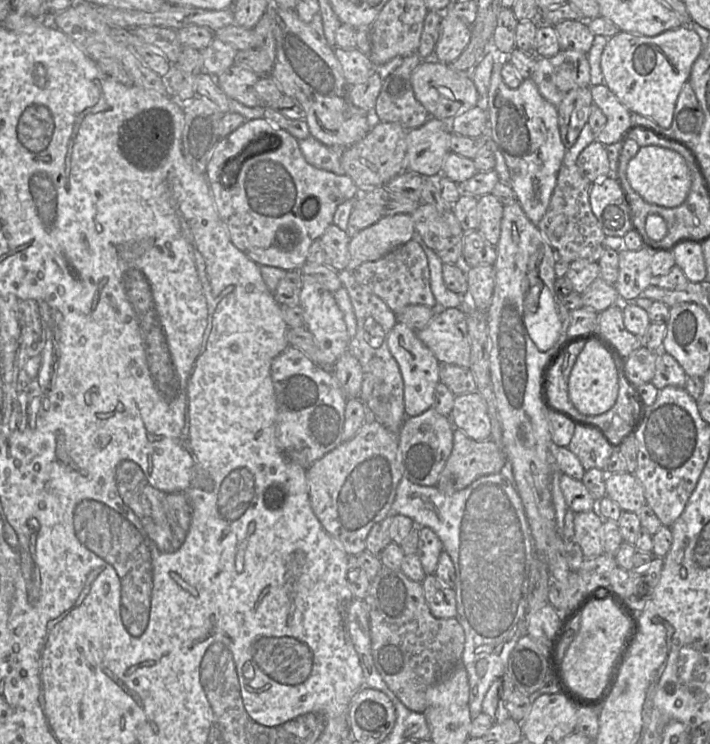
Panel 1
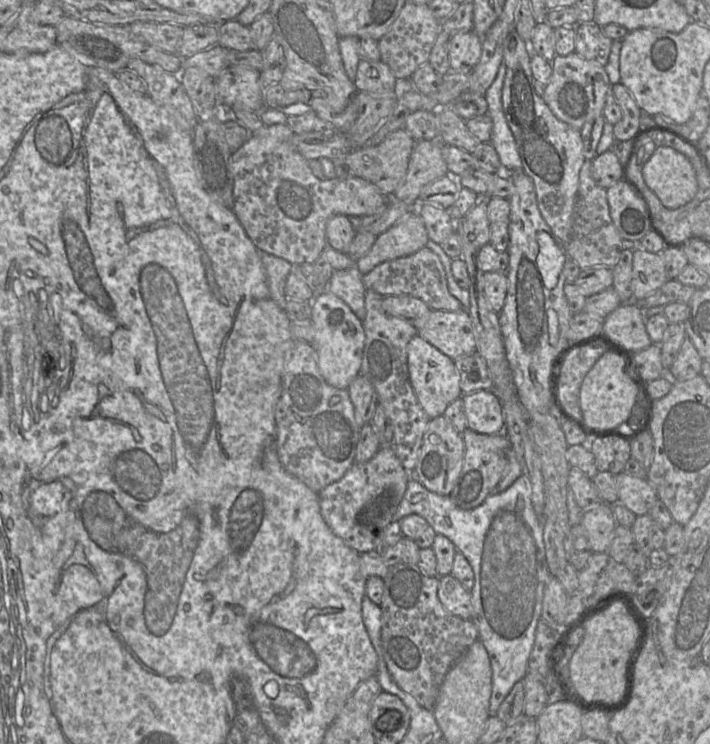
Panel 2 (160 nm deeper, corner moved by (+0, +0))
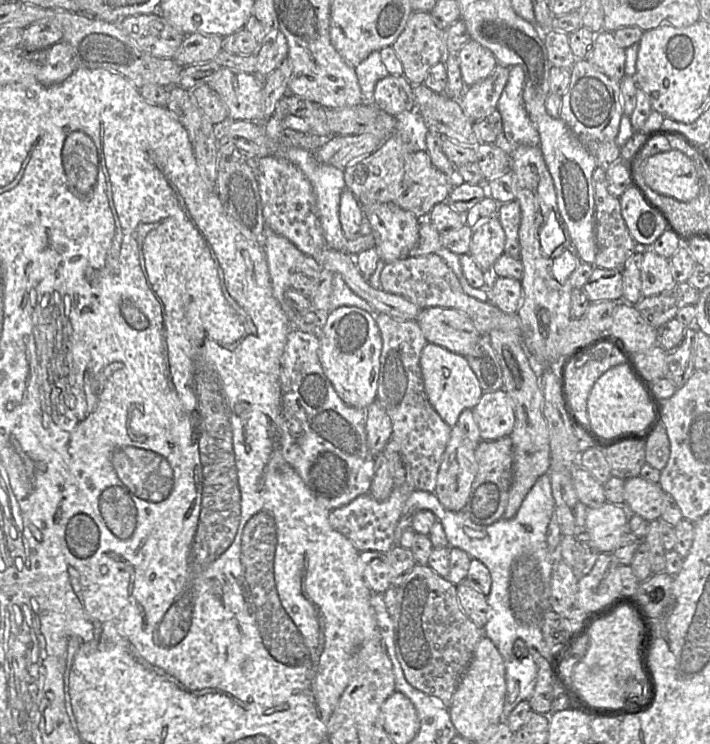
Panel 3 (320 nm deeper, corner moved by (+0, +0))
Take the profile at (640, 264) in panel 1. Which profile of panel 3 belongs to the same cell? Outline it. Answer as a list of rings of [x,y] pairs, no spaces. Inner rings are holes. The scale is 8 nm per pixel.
[[[650,248],[642,254],[641,293],[650,297],[671,288],[677,283],[672,275],[669,259],[656,254]]]

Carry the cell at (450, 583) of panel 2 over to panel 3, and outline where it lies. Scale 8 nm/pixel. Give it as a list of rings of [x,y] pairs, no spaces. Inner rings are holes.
[[[467,578],[456,585],[459,604],[479,628],[483,628],[489,618],[487,596],[481,593]]]

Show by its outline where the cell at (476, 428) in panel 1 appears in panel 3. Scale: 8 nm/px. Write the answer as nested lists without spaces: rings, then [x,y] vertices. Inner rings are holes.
[[[505,390],[484,393],[472,413],[482,440],[510,436],[515,414],[512,399]]]

